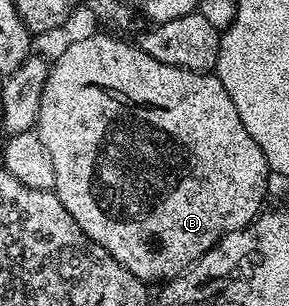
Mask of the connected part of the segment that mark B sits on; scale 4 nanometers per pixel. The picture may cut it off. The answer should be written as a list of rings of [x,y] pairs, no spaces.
[[[113,33],[110,34],[90,34],[87,38],[78,38],[55,62],[52,62],[46,75],[42,103],[40,104],[40,112],[38,113],[38,121],[36,123],[36,132],[40,136],[40,140],[44,140],[44,146],[48,148],[48,152],[52,156],[52,166],[56,168],[56,180],[54,181],[53,191],[58,195],[60,204],[64,204],[64,208],[68,208],[68,212],[72,212],[72,220],[76,220],[76,224],[80,224],[80,228],[84,233],[92,240],[96,240],[96,244],[100,244],[100,248],[104,248],[116,261],[124,264],[124,268],[128,268],[128,272],[132,272],[132,276],[136,276],[147,284],[153,284],[153,282],[165,284],[171,282],[174,278],[179,278],[195,262],[199,262],[223,236],[242,230],[258,217],[263,209],[262,201],[266,198],[266,189],[270,186],[272,171],[268,160],[264,156],[264,152],[260,152],[260,144],[256,144],[256,140],[252,140],[252,136],[248,136],[248,128],[244,128],[244,124],[240,120],[240,112],[236,112],[236,104],[232,104],[232,96],[228,96],[228,88],[224,88],[224,84],[219,80],[217,73],[207,72],[201,74],[200,72],[192,72],[172,64],[160,64],[160,60],[152,60],[152,56],[148,56],[148,52],[144,52],[133,41],[125,42],[122,39],[125,37],[115,36]]]

